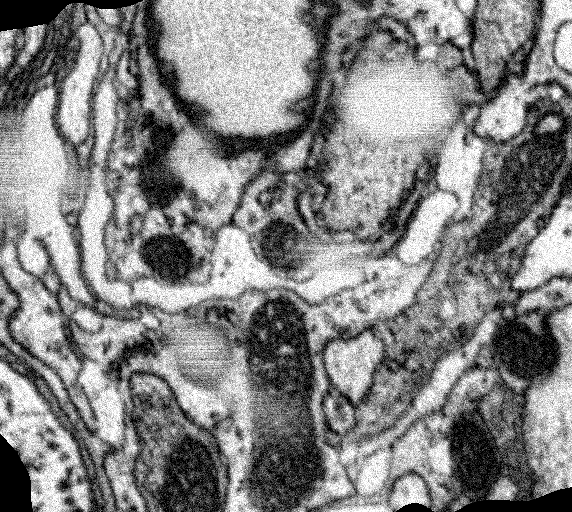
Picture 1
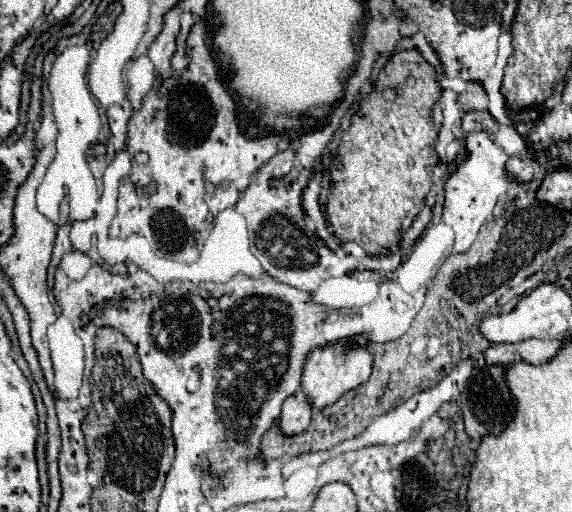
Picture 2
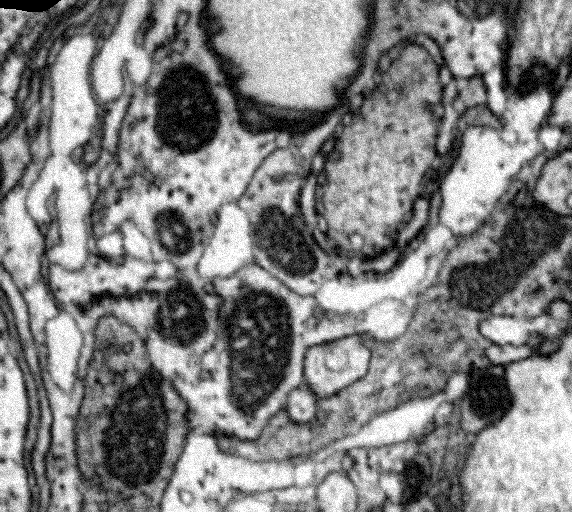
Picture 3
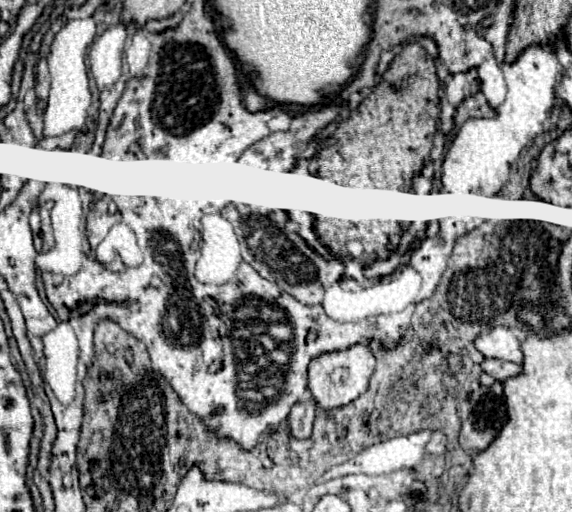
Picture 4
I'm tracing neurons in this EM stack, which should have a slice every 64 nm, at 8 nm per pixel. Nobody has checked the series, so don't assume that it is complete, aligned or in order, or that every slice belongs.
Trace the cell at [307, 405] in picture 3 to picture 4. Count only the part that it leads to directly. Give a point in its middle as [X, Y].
[302, 417]

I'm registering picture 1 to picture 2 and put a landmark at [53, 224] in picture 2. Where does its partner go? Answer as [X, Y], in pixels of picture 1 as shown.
[44, 283]

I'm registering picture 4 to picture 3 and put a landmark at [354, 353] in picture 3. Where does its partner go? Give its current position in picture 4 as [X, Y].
[357, 369]

